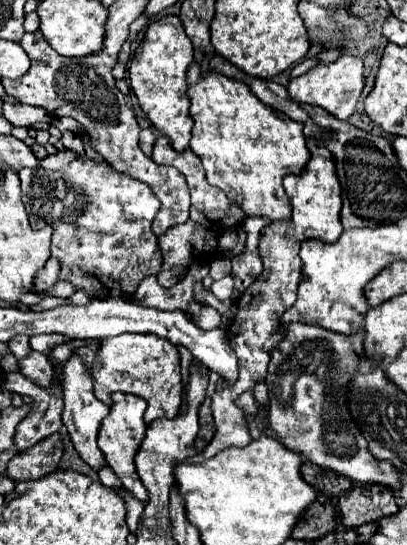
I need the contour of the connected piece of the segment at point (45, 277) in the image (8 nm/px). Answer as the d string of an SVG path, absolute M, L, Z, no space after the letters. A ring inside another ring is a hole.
M49 258L47 260L47 264L35 274L35 282L33 282L33 286L35 286L35 290L39 292L39 290L49 290L55 282L57 282L57 278L59 278L59 260L57 258Z

